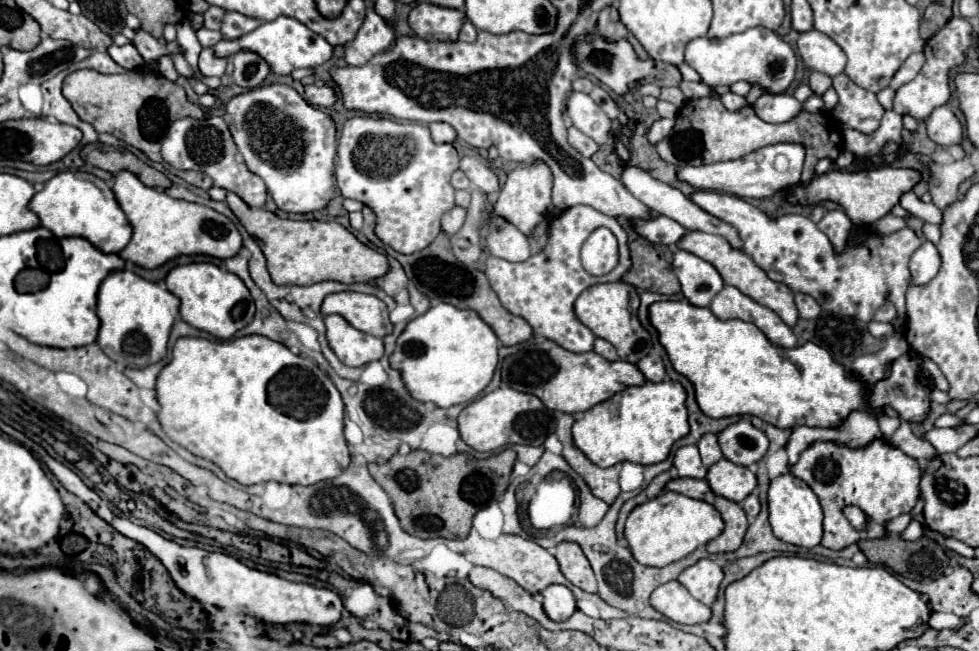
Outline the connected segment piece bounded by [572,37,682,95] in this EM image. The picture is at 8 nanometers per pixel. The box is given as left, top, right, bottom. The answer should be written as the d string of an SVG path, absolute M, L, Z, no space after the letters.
M588 37L586 41L574 45L574 57L576 63L582 71L594 75L600 83L608 85L614 93L624 95L628 93L628 85L644 85L644 83L656 83L660 87L670 87L670 85L678 85L680 83L680 71L676 71L676 67L654 61L654 59L646 59L640 61L632 49L632 45L628 41L620 41L620 43L606 43L602 37Z

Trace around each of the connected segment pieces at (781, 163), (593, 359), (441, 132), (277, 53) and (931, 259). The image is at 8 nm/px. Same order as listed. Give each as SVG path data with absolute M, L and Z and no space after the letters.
M776 143L762 147L758 151L748 153L742 159L726 161L726 163L712 163L712 165L700 165L700 167L678 167L676 177L694 189L708 189L708 191L720 191L730 193L738 197L752 197L752 199L764 199L770 197L790 185L796 185L800 181L804 163L804 147L796 143Z
M536 337L522 351L508 355L500 367L502 381L522 393L534 393L548 409L562 413L588 411L630 385L644 385L640 369L628 361L606 361L598 353L572 353L550 339Z
M430 123L430 133L436 143L454 143L456 141L456 131L448 127L448 123Z
M278 17L270 23L262 23L258 29L242 37L218 41L212 49L216 57L232 57L238 51L256 53L268 63L270 71L276 75L290 75L294 69L300 69L300 67L316 67L326 63L332 57L332 45L324 37L316 35L314 31L310 31L308 27L304 27L300 21L292 17Z
M924 241L910 259L910 285L926 285L940 269L940 255L930 241Z

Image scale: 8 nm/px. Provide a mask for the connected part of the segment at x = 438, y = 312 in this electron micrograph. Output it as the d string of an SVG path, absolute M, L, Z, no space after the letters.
M438 303L412 319L396 341L390 367L398 369L410 395L436 407L452 407L478 397L490 383L498 365L498 339L494 331L468 309Z

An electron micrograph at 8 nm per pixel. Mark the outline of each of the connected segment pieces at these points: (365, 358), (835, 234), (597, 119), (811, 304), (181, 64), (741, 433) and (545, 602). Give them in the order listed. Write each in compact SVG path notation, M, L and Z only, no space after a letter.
M340 315L324 317L326 339L336 357L348 367L360 367L370 361L378 361L384 355L382 339L354 329Z
M828 211L818 223L818 229L826 233L832 243L844 243L850 235L852 221L846 217L844 211Z
M572 93L570 95L568 115L570 115L574 127L580 129L584 135L592 137L598 145L602 145L612 131L614 119L608 119L608 115L586 93Z
M796 293L796 295L794 295L794 303L796 303L798 315L800 315L802 319L816 319L816 317L820 315L820 305L818 305L810 295Z
M178 53L178 55L172 55L172 61L174 61L174 65L176 65L176 71L182 75L182 77L186 77L186 79L190 79L190 77L194 77L194 79L200 79L198 75L196 75L196 71L186 63L186 59Z
M746 419L728 425L716 437L724 457L736 465L748 467L760 461L768 451L768 437Z
M550 585L542 591L542 609L552 621L566 621L576 611L576 599L564 585Z

